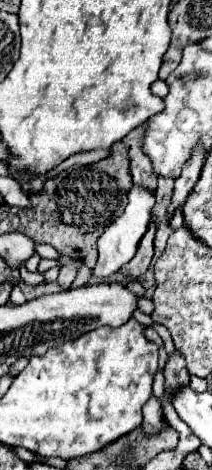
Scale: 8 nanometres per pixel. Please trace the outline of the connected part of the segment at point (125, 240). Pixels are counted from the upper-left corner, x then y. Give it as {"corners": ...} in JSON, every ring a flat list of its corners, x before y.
{"corners":[[137,186,131,188,131,192,129,192,129,204,127,204,123,216,117,218,103,232,103,236,97,242,99,244,99,258,97,258,97,264,91,270,91,276,95,276,95,278,107,278,107,276,115,274,117,270,121,270,121,266,127,264,127,260,131,260,135,256,137,246,139,246,139,240,147,232,149,218,151,218,151,208,153,206,155,206,155,194,153,192,147,192,147,190,137,188]]}

